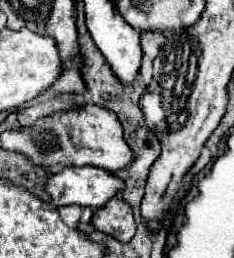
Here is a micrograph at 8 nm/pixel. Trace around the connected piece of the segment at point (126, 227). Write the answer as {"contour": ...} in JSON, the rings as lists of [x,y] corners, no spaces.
{"contour":[[[119,196],[111,198],[111,202],[107,202],[107,206],[101,206],[93,214],[91,222],[97,230],[117,238],[119,242],[129,242],[137,228],[135,220],[133,220],[131,206]]]}

